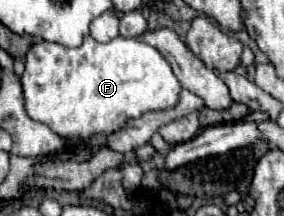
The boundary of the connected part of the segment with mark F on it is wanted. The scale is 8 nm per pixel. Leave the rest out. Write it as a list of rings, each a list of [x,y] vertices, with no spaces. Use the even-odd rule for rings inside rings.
[[[86,35],[84,43],[76,49],[40,41],[30,47],[24,63],[26,69],[20,81],[28,117],[48,125],[66,141],[78,141],[70,149],[46,153],[48,161],[88,161],[106,149],[106,137],[120,131],[130,119],[176,105],[182,89],[158,49],[140,39],[120,35],[110,43],[98,43]]]

